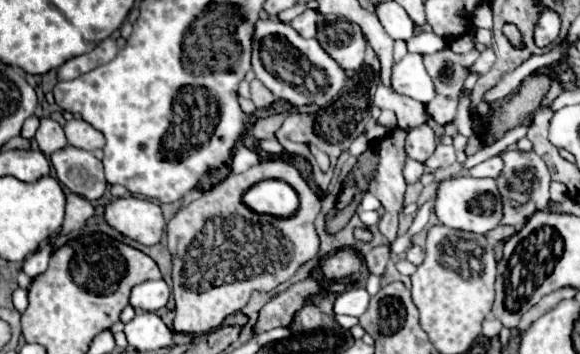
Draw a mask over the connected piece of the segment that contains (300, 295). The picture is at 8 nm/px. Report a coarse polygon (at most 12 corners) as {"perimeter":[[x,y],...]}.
{"perimeter":[[309,277],[277,293],[259,311],[253,335],[287,327],[307,297],[323,291]]}

